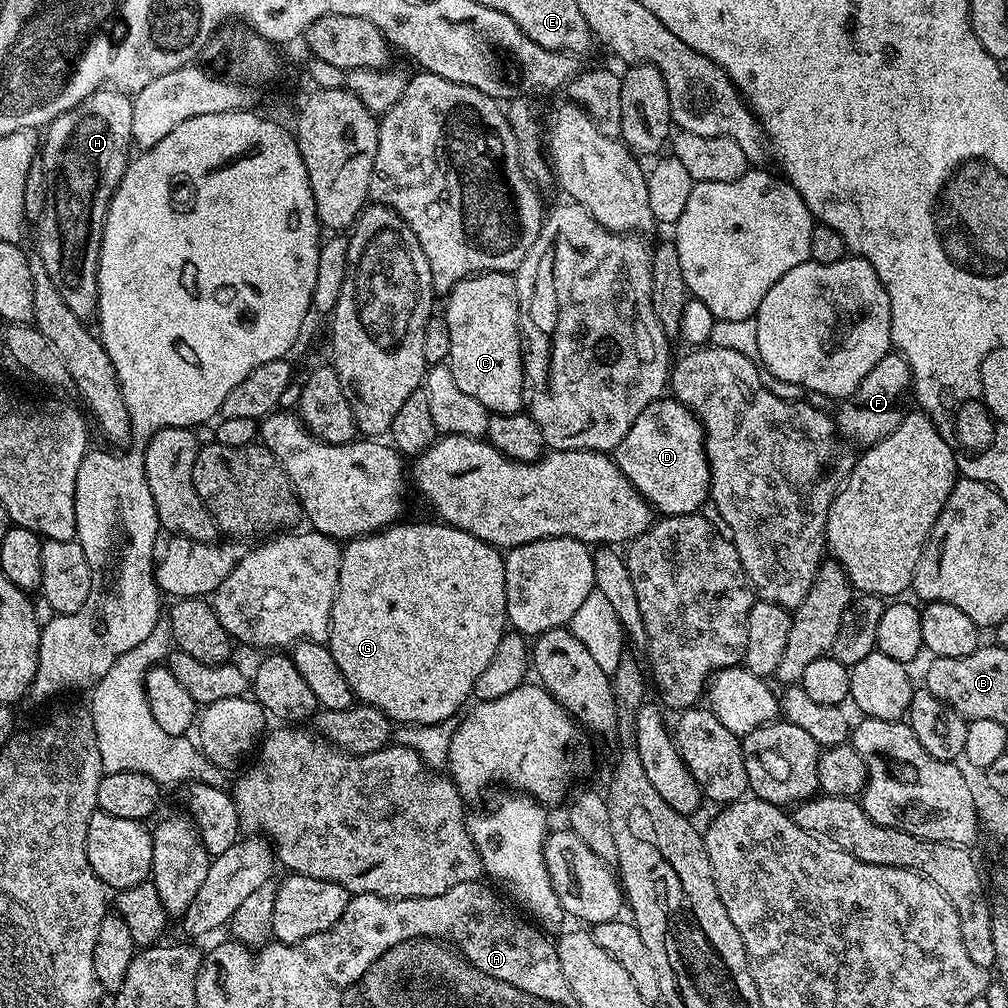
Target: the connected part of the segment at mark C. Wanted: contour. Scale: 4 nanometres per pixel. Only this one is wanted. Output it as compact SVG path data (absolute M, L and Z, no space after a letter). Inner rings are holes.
M479 272L477 276L468 276L462 282L458 282L453 286L451 292L447 293L446 300L448 305L442 309L442 315L446 326L450 326L450 354L446 361L449 368L454 374L454 382L458 382L458 387L464 393L470 394L470 398L478 398L478 402L482 402L482 406L486 406L489 413L510 414L511 412L519 412L525 407L526 392L524 396L524 360L520 357L520 344L522 345L522 317L520 315L520 303L518 302L518 290L516 289L515 275L507 272Z

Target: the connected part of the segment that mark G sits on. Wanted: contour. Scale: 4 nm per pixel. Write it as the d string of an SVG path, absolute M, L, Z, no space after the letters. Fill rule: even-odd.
M397 522L389 527L381 528L378 532L371 532L368 536L357 536L354 540L349 540L343 545L340 554L340 573L338 574L338 590L334 598L334 606L332 607L332 628L328 632L326 641L328 648L332 651L334 662L338 662L338 670L342 670L346 682L350 682L350 690L353 697L361 704L369 704L378 710L382 710L388 715L388 719L400 726L411 726L413 724L437 724L443 720L452 720L455 712L463 706L467 700L470 700L472 691L474 690L474 682L478 682L478 678L482 678L482 670L486 670L490 658L494 658L494 649L498 647L498 642L504 637L506 625L508 624L508 611L506 610L506 570L504 569L504 556L501 549L493 548L491 544L482 542L478 538L474 538L468 532L464 532L461 528L454 528L451 524L443 522L435 522L436 524L404 524L405 522Z

